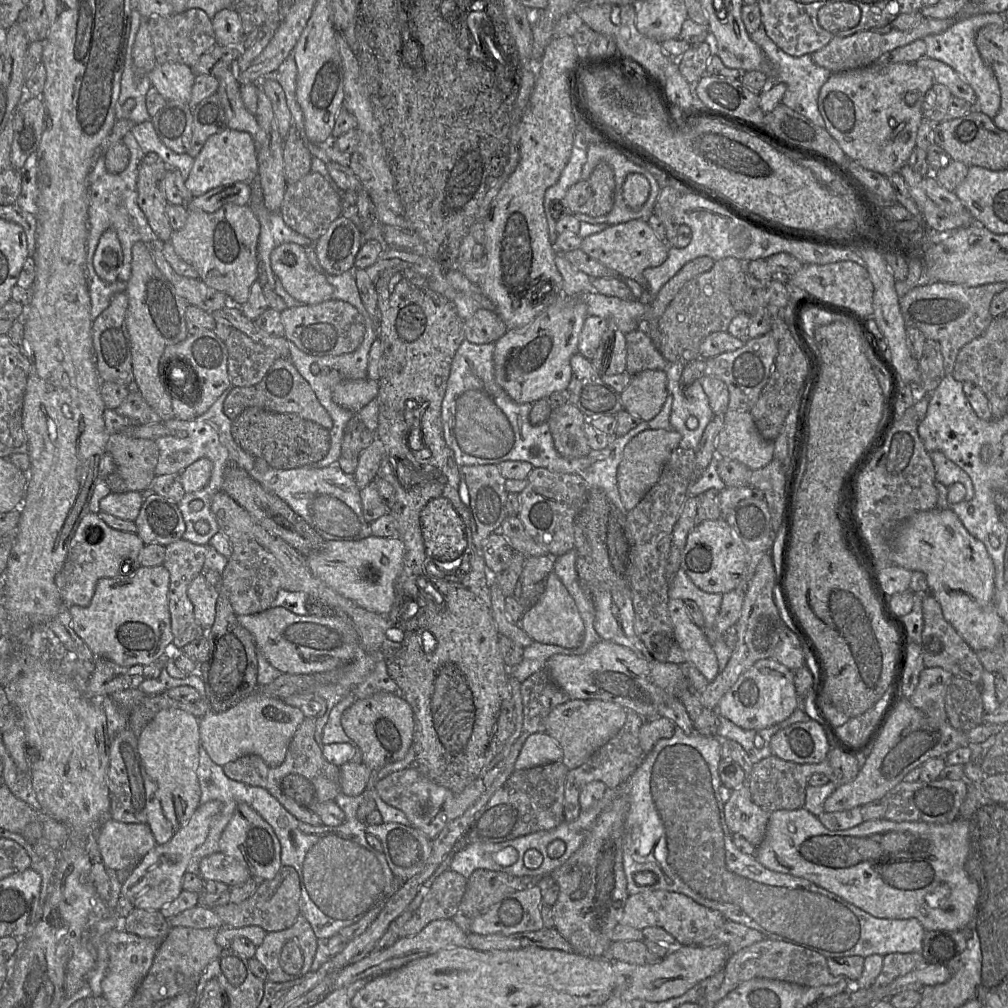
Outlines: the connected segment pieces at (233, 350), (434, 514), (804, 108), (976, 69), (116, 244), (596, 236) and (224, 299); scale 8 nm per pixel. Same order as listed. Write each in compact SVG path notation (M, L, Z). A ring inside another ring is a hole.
M231 329L224 341L228 351L228 375L233 387L259 383L280 355L256 343L238 329Z
M447 498L430 501L423 508L420 520L429 558L452 562L461 557L468 546L465 525Z
M762 24L758 30L749 35L751 40L760 47L767 60L775 69L775 81L786 85L786 91L781 103L806 117L815 125L825 127L825 122L818 109L818 97L821 87L829 79L832 73L827 69L816 65L810 54L801 57L793 57L783 52L767 36Z
M983 13L964 18L957 16L947 30L928 35L923 40L926 43L925 57L941 61L957 72L972 87L977 96L974 109L994 119L1001 106L1000 87L993 69L983 60L975 42L978 31L988 25L1005 26L1007 22L1000 13Z
M108 229L101 235L93 256L96 274L101 280L112 283L118 279L123 263L123 252L117 234Z
M631 220L625 223L607 227L582 239L580 250L590 258L598 261L609 269L614 270L620 278L634 279L643 289L647 289L647 281L642 273L645 269L660 266L668 257L669 245L665 240L658 238L646 220Z
M160 239L147 242L146 245L152 253L156 266L172 283L177 294L183 297L189 305L212 313L232 304L225 293L207 286L201 279L177 274L163 256L162 247L164 243Z

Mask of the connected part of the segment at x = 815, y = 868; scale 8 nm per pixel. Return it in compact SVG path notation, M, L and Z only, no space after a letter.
M801 808L797 810L777 810L769 814L766 834L761 844L756 848L755 858L761 865L771 871L804 878L815 885L834 893L874 917L887 919L915 918L921 923L925 931L957 931L965 927L972 919L980 896L978 883L970 877L966 870L970 851L970 825L966 819L960 816L948 824L894 822L882 818L863 821L861 824L846 830L832 831L821 824L817 816L813 815L808 810Z

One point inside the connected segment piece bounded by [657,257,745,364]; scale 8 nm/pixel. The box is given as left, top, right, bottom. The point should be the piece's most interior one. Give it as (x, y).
(702, 306)

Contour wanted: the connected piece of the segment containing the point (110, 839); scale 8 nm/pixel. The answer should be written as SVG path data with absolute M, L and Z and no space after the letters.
M107 819L98 830L97 843L105 866L115 871L135 867L157 843L147 824Z

